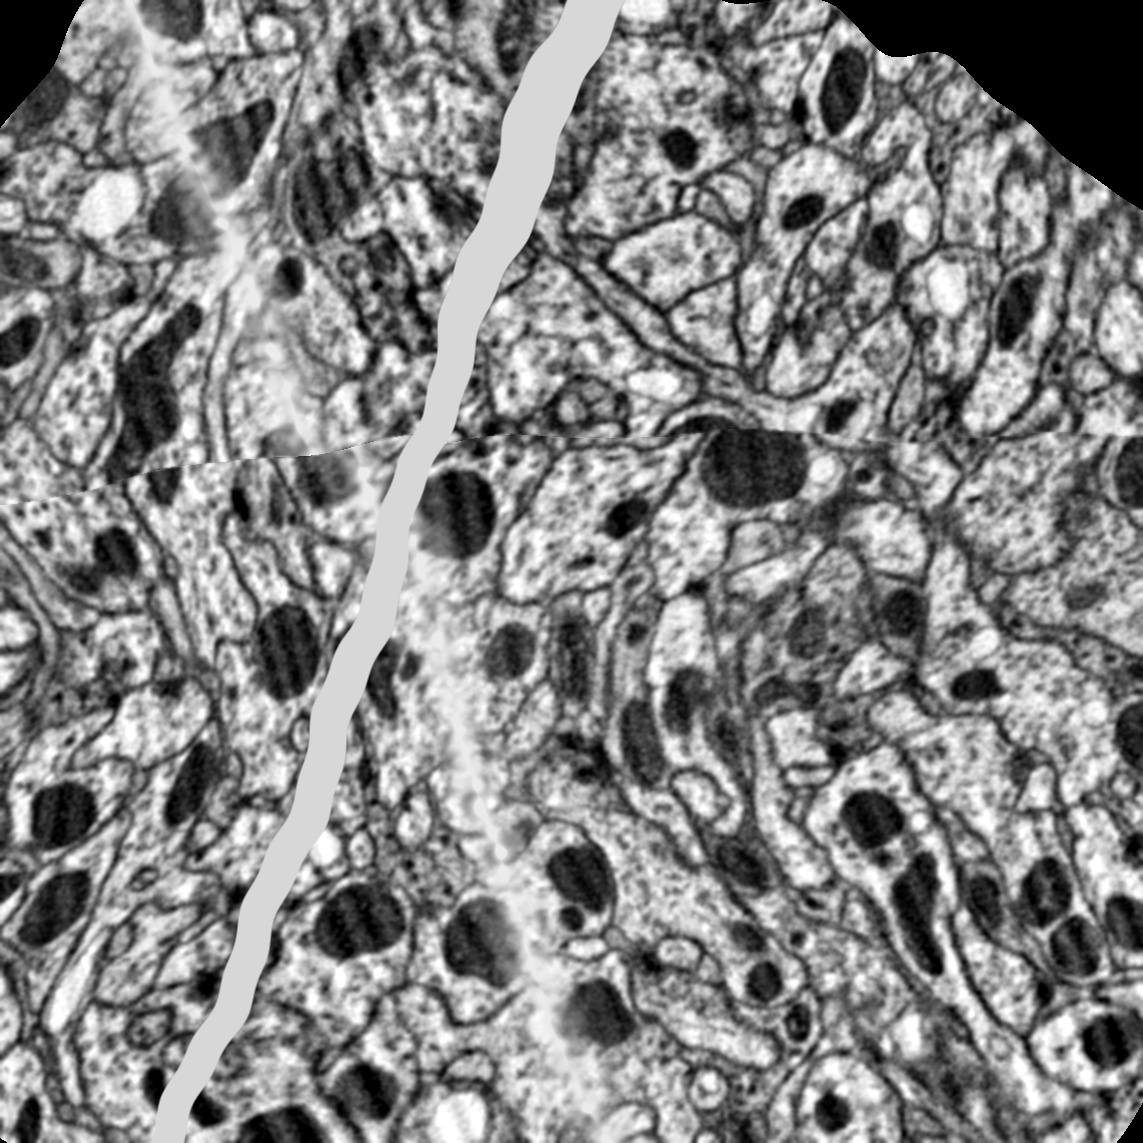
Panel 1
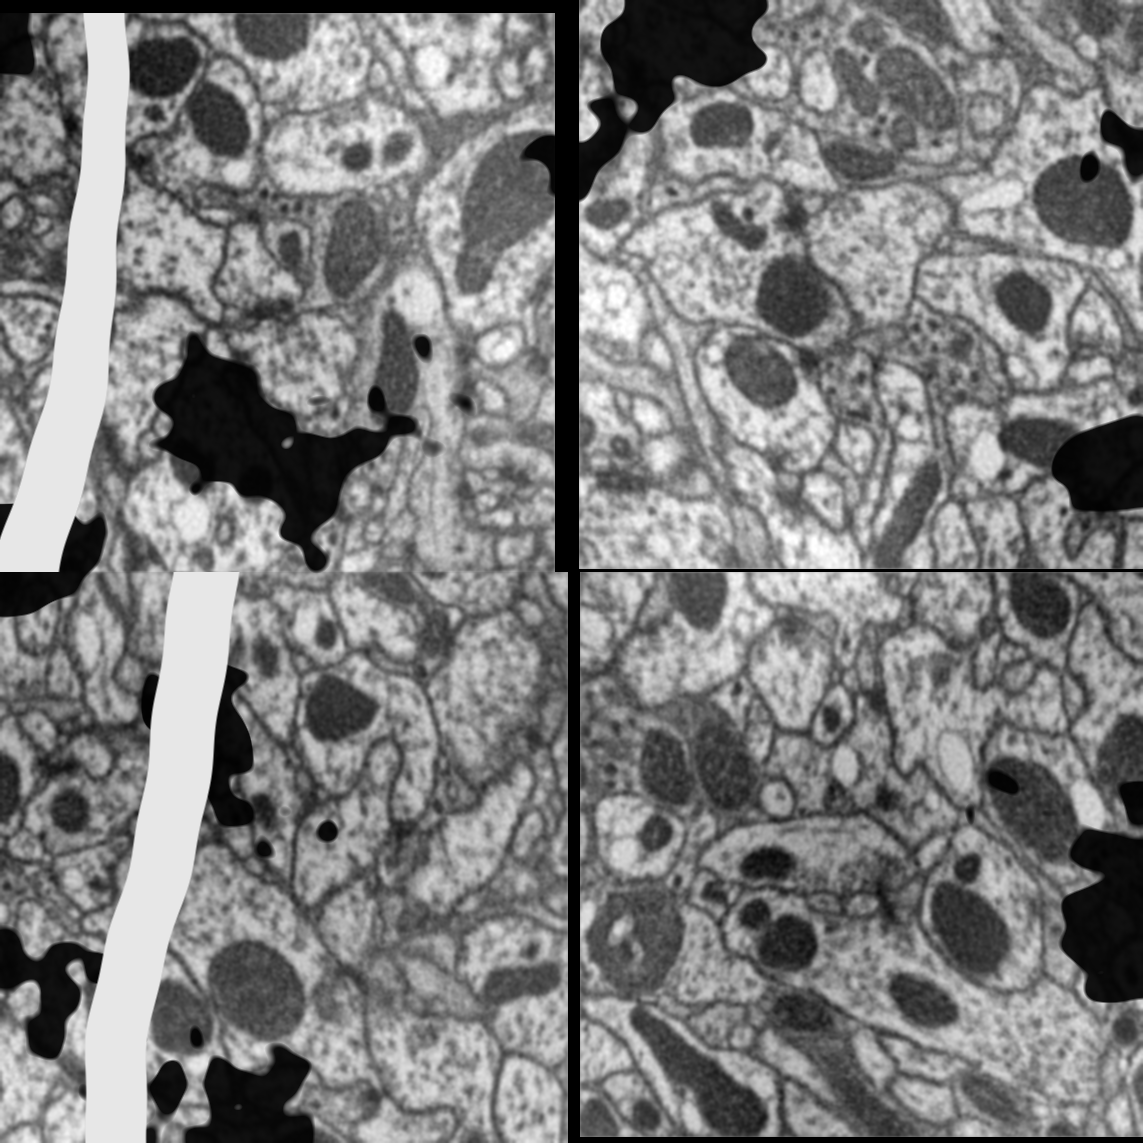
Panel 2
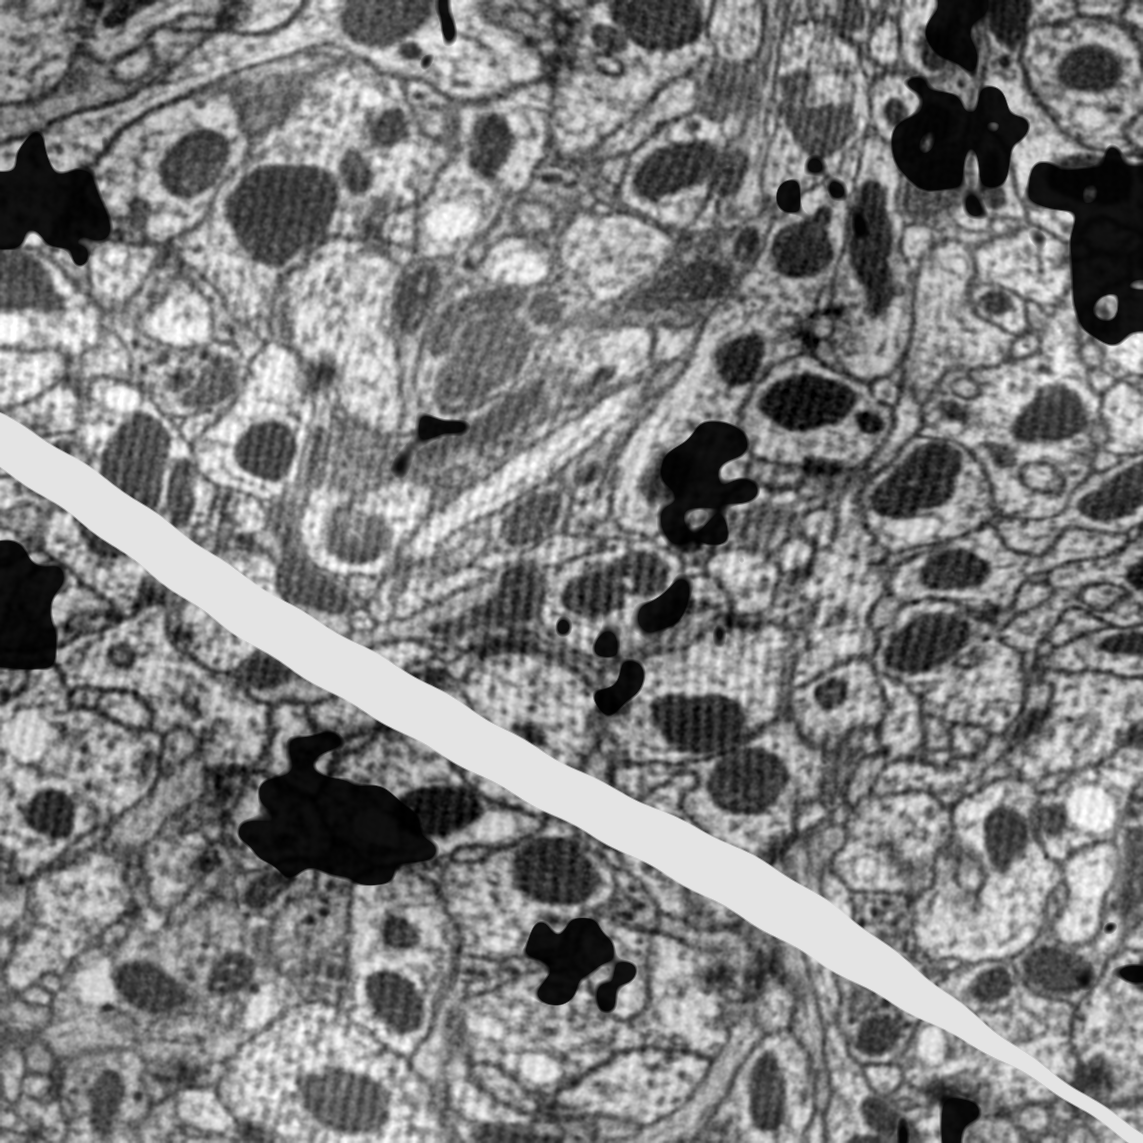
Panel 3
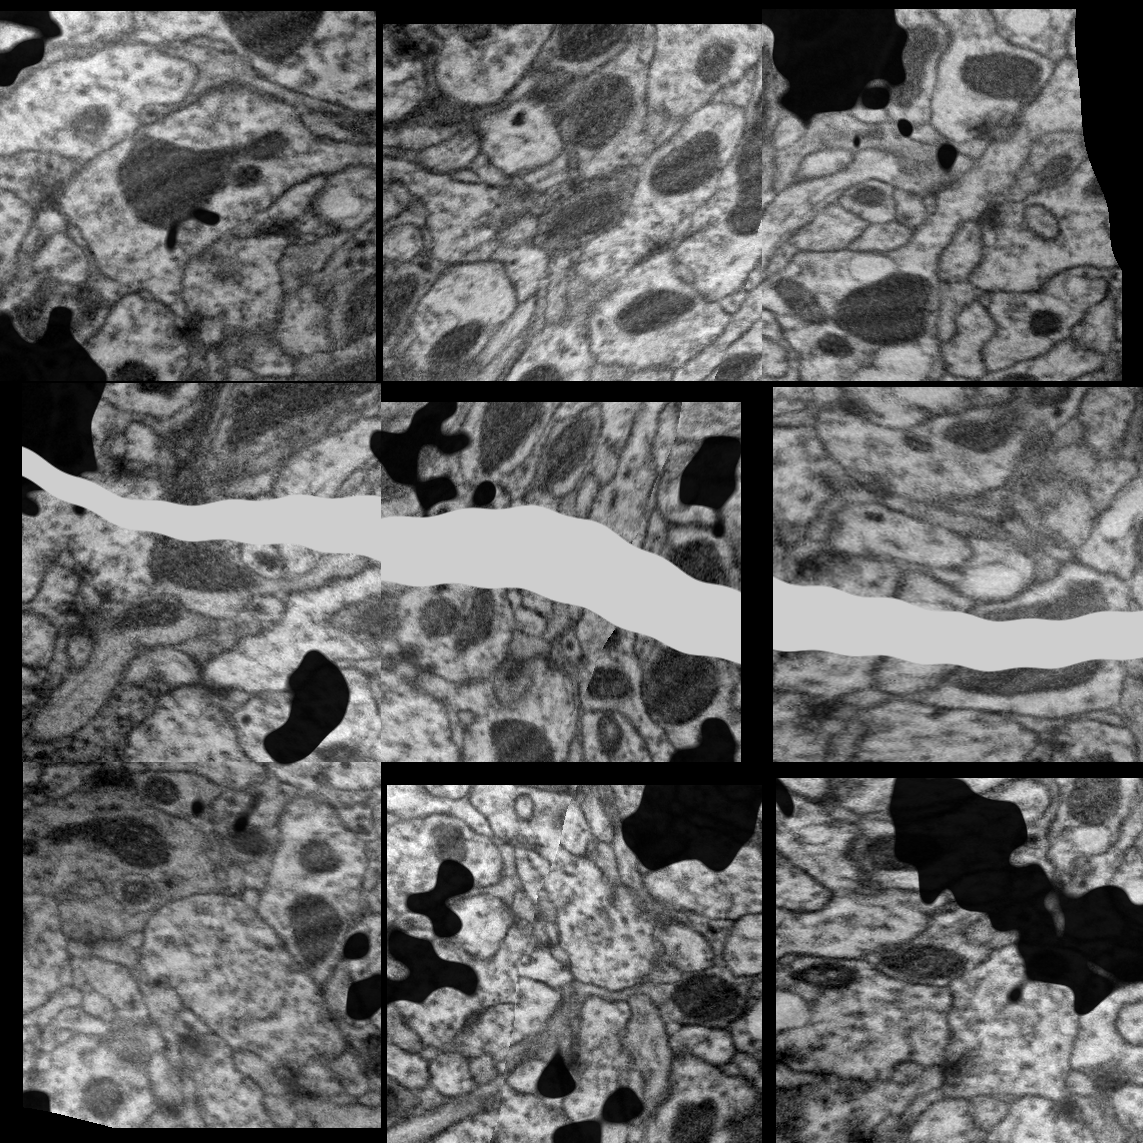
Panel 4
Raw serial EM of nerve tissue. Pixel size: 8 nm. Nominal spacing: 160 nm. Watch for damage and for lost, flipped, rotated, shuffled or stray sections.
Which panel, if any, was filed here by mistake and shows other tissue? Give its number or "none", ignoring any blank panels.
none

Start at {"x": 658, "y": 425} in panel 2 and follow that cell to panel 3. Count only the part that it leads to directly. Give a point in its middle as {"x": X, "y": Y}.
{"x": 132, "y": 67}

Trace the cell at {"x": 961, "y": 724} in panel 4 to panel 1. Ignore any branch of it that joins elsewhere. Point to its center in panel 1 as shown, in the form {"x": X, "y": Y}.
{"x": 49, "y": 919}

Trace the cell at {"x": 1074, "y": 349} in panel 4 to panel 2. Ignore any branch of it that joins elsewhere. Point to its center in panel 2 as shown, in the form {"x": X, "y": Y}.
{"x": 1039, "y": 609}

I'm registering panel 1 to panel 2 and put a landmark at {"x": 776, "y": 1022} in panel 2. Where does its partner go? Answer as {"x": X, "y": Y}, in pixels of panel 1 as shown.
{"x": 784, "y": 876}

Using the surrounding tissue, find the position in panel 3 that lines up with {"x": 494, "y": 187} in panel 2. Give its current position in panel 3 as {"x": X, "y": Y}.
{"x": 347, "y": 1081}

